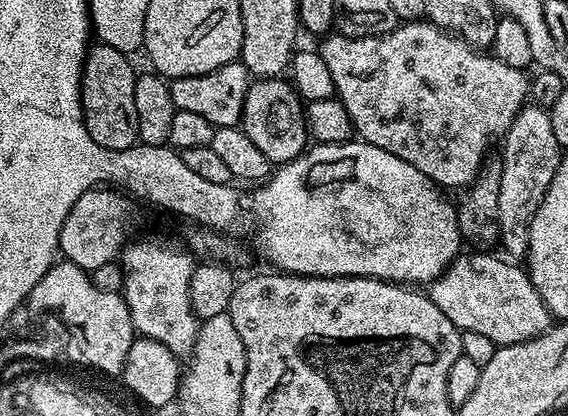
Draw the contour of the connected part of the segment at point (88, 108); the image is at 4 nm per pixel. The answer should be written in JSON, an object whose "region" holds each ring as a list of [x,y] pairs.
{"region":[[[104,43],[96,44],[87,65],[87,88],[83,93],[85,126],[89,128],[91,139],[95,139],[99,147],[116,153],[132,150],[141,140],[139,111],[135,109],[135,89],[139,73],[138,70],[133,70],[129,61],[132,60],[126,54],[115,51],[115,47]]]}

